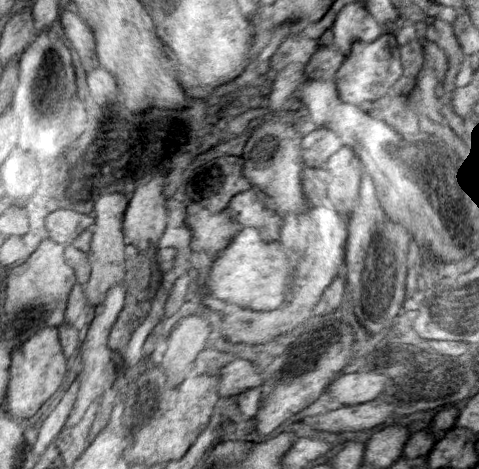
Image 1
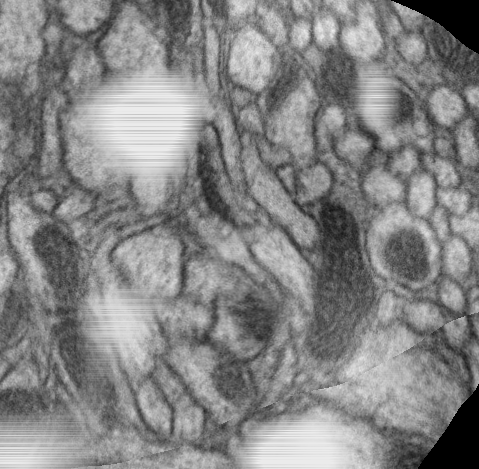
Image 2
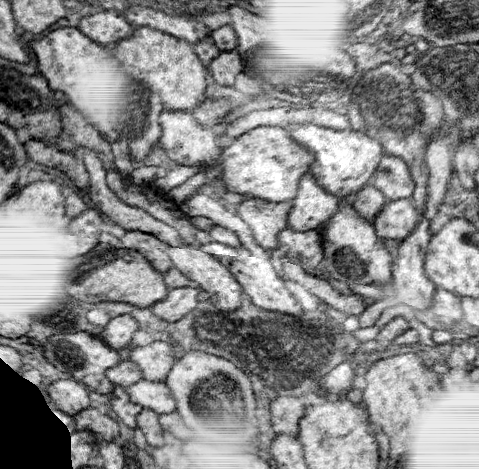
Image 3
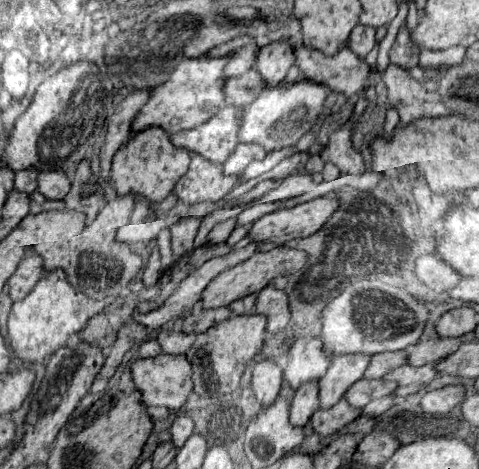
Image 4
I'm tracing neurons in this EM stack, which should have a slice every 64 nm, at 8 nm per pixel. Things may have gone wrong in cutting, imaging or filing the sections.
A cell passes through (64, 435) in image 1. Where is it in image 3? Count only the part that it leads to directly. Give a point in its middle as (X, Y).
(76, 134)

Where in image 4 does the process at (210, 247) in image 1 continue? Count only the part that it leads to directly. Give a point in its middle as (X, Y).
(206, 182)

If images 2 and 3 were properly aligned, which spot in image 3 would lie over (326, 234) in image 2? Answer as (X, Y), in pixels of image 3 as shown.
(221, 313)

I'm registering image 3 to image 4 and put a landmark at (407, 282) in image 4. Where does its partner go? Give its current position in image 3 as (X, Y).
(267, 404)

